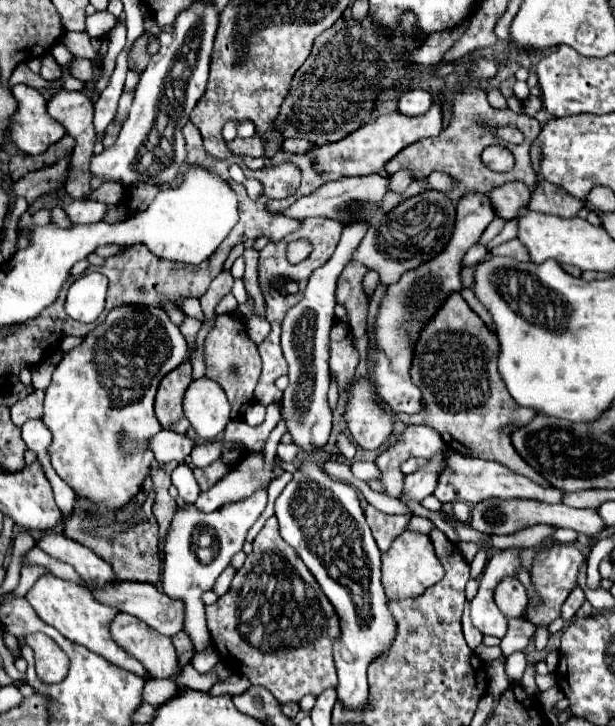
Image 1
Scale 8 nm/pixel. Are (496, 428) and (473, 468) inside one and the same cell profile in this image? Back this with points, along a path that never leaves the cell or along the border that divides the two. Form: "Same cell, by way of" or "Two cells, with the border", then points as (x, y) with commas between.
Two cells, with the border (448, 450), (453, 450), (469, 457), (496, 461), (512, 469), (515, 473), (520, 473), (531, 479), (531, 481), (537, 482), (539, 485), (549, 486)

